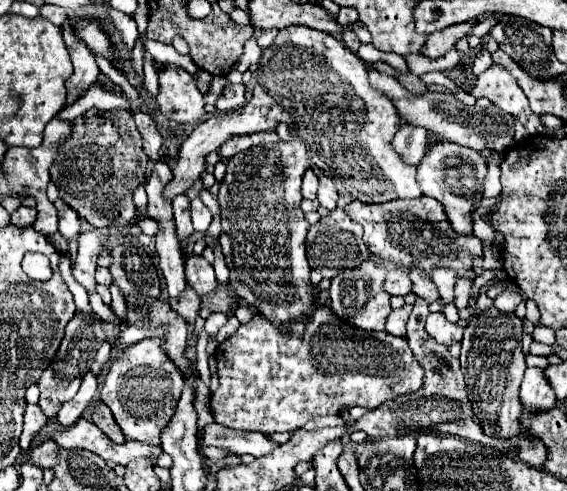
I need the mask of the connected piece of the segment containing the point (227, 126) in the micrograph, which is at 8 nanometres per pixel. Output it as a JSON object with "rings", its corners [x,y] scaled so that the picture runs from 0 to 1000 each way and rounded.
{"rings":[[[504,53],[483,77],[483,98],[476,94],[462,106],[448,163],[455,167],[434,216],[402,232],[377,232],[339,265],[317,297],[307,363],[289,383],[289,399],[328,391],[360,350],[363,314],[384,305],[395,289],[416,277],[487,265],[494,248],[519,253],[547,273],[547,301],[564,310],[547,330],[575,358],[607,367],[600,395],[617,395],[646,415],[744,399],[734,375],[734,342],[713,334],[691,305],[698,240],[705,240],[698,220],[677,191],[649,175],[646,130],[603,81],[543,53]]]}

